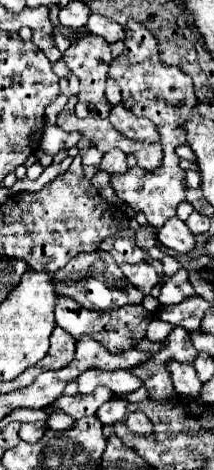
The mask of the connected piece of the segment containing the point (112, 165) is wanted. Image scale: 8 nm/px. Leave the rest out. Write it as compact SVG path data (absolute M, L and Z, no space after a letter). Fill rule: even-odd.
M113 149L113 151L105 153L103 161L101 161L101 169L105 169L107 173L125 173L127 171L125 153L119 151L119 149Z

